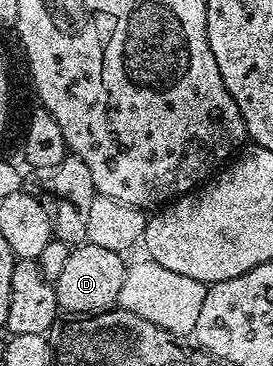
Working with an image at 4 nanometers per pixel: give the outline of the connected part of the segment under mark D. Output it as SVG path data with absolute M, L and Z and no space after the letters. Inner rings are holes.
M88 241L74 246L69 252L66 263L53 283L57 306L62 312L73 317L97 315L118 306L120 290L123 288L127 268L126 256L111 249L103 249Z

